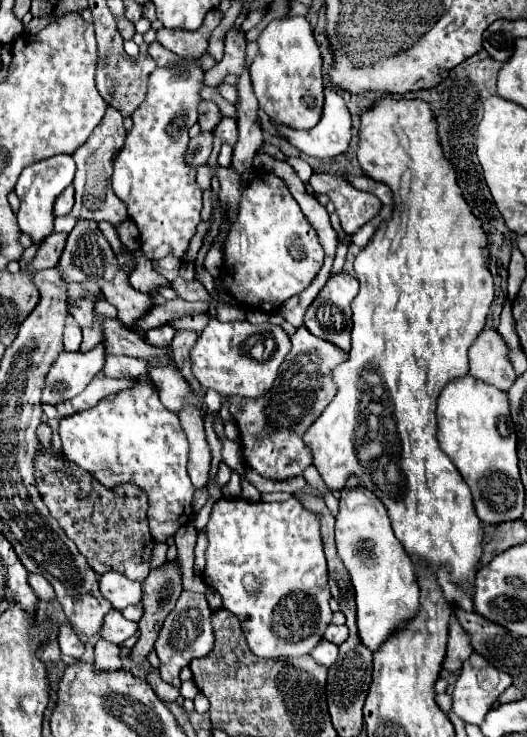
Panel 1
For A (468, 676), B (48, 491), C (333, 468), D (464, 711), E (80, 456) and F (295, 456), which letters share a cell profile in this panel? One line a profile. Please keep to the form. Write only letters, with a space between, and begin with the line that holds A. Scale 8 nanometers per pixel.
A D
B
C
E
F

